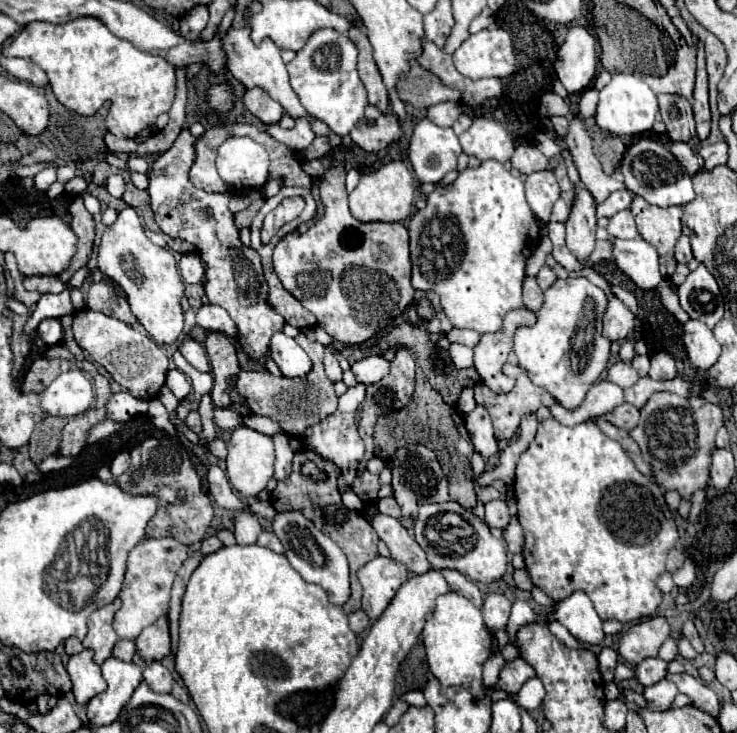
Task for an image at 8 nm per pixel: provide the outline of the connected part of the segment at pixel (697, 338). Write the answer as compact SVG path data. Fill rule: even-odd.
M687 320L683 324L683 342L691 364L699 370L709 370L721 354L713 330L709 330L701 320Z

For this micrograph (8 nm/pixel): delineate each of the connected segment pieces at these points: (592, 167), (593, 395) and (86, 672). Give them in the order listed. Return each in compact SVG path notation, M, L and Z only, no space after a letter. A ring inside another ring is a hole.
M581 114L573 116L569 120L569 130L567 130L565 142L567 142L567 150L573 156L575 166L579 170L581 182L585 184L585 188L593 194L593 198L597 202L603 202L613 190L627 188L619 176L607 176L601 170L601 164L599 164L597 156L593 154L591 136L587 134L585 120Z
M599 380L591 386L583 404L577 410L565 410L561 404L553 404L549 410L553 418L561 424L579 424L593 420L595 416L603 416L623 402L625 402L623 388L619 388L609 380Z
M83 650L71 656L67 662L67 672L73 682L73 694L77 704L87 704L93 696L107 688L101 676L101 668L93 662L91 650Z

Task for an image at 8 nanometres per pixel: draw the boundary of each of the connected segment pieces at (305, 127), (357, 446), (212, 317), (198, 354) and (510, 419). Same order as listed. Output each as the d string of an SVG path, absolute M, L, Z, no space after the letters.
M299 118L295 122L293 130L283 130L279 126L267 126L265 132L269 136L273 136L275 140L287 144L293 150L305 150L313 142L313 138L315 138L315 134L313 134L313 130L311 130L311 126L309 126L309 122L305 118Z
M357 384L355 388L349 388L343 396L339 396L339 408L331 416L327 416L325 420L321 420L319 424L307 428L303 438L301 438L303 448L321 454L327 460L333 460L341 468L341 472L343 472L341 474L341 484L345 484L345 488L351 482L351 478L355 478L357 466L363 458L363 440L359 436L357 424L355 424L355 414L357 414L357 408L361 406L363 398L365 398L365 384Z
M205 304L197 310L197 324L211 332L223 332L231 338L235 338L235 334L237 334L235 322L229 318L229 314L223 308L219 308L215 304Z
M183 342L179 346L179 350L195 370L199 370L199 372L209 372L211 370L209 358L207 358L207 352L205 352L203 344L199 344L199 342Z
M505 364L505 366L503 366L503 372L505 372L509 378L515 380L515 386L513 386L511 392L507 392L507 394L495 394L495 392L491 392L483 382L479 382L479 384L475 386L475 400L477 400L477 404L485 406L487 412L491 414L493 428L495 428L495 438L497 438L497 440L509 440L509 438L513 438L513 436L519 432L519 424L521 424L521 418L523 418L525 414L535 414L537 408L541 408L541 406L551 406L551 404L553 404L553 396L551 396L545 388L535 386L535 384L529 380L527 372L521 370L519 366Z

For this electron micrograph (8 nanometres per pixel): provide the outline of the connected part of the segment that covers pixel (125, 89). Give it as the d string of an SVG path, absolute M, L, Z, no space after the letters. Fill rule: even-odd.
M75 18L67 24L31 22L13 36L9 46L3 48L3 56L17 56L37 64L47 74L55 98L81 116L93 116L105 100L111 100L111 108L107 114L107 130L119 138L135 138L141 130L153 126L155 118L161 112L169 112L175 98L175 68L161 56L143 52L131 42L117 38L97 18Z

